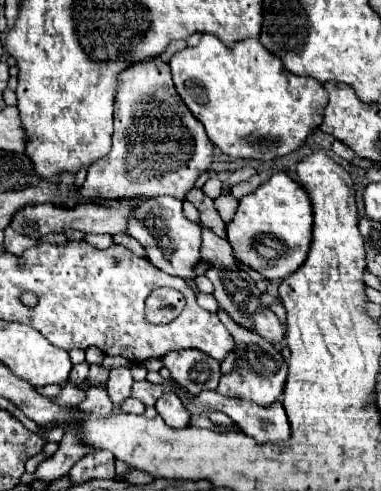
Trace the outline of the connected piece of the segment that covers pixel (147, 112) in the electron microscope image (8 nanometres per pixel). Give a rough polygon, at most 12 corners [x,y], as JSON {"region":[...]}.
{"region":[[159,56],[119,74],[87,200],[183,200],[213,144]]}

